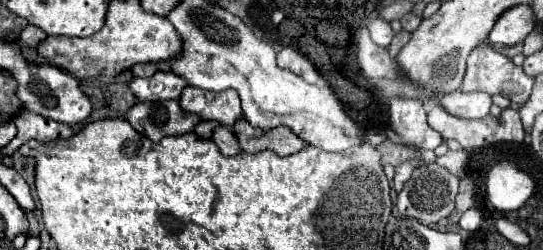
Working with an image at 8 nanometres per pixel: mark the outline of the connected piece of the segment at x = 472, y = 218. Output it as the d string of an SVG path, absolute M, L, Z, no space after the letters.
M469 209L469 211L463 213L463 217L461 217L461 221L459 221L459 227L465 229L465 231L471 231L471 233L473 233L473 231L479 229L481 219L483 219L483 215L481 215L479 209Z

